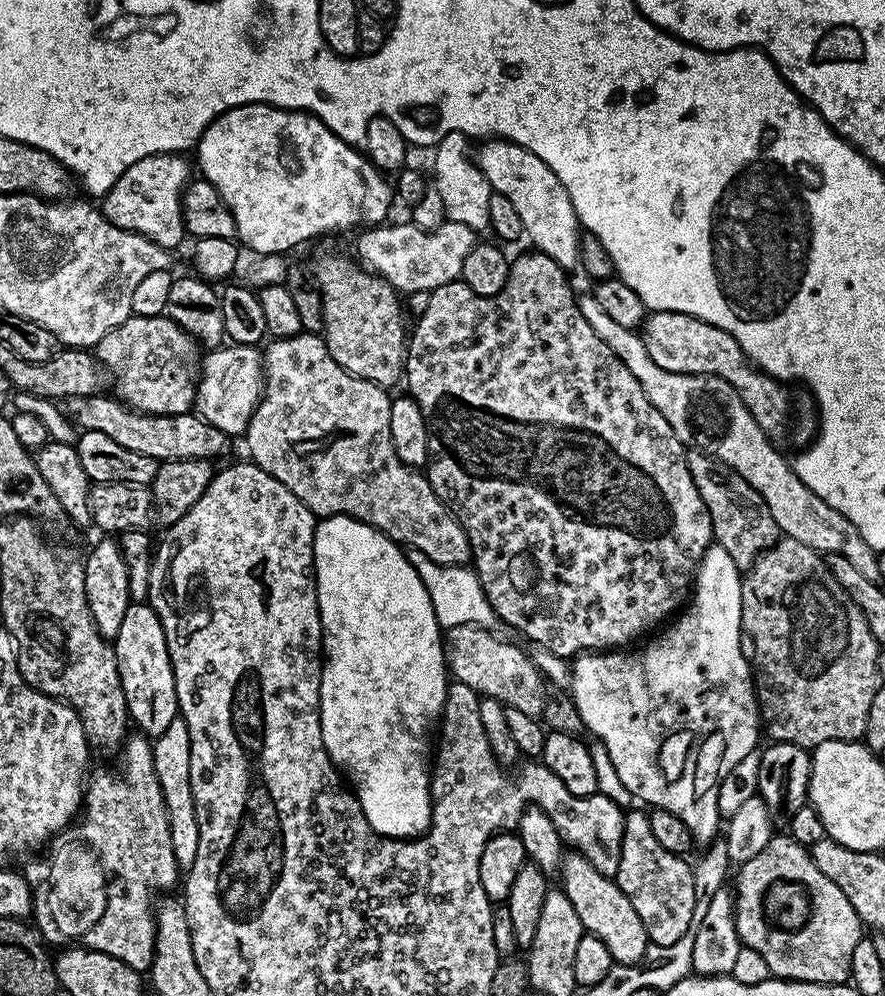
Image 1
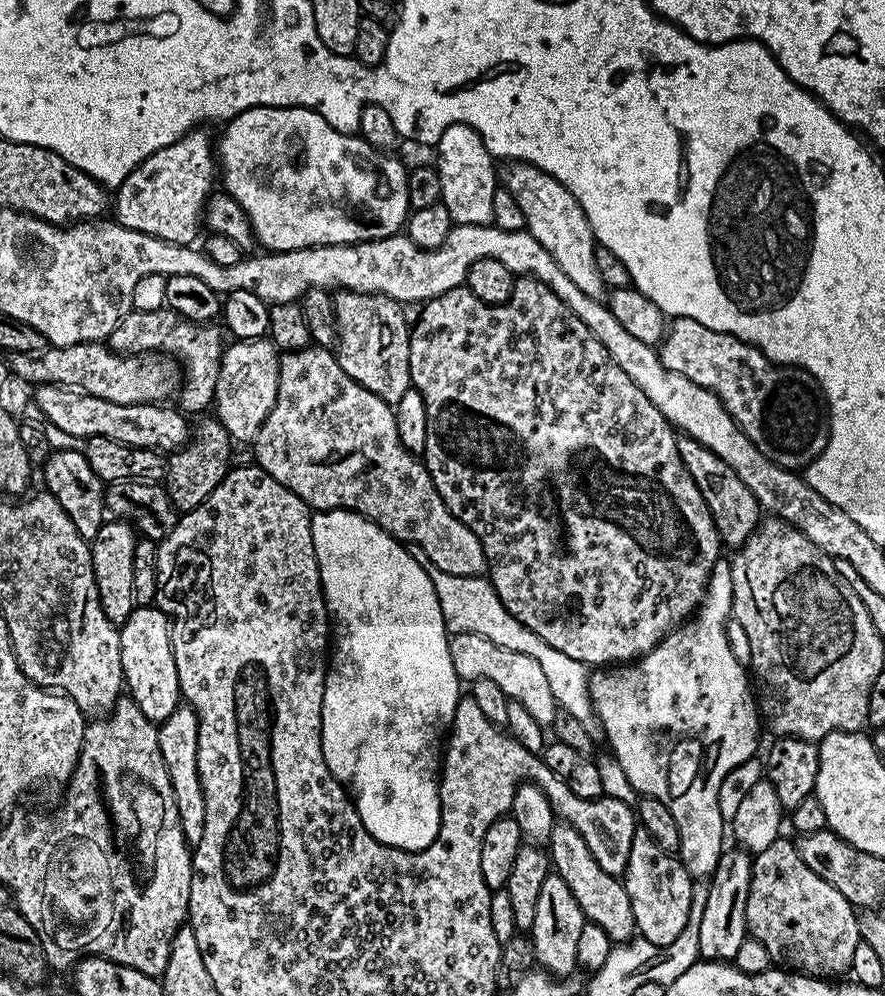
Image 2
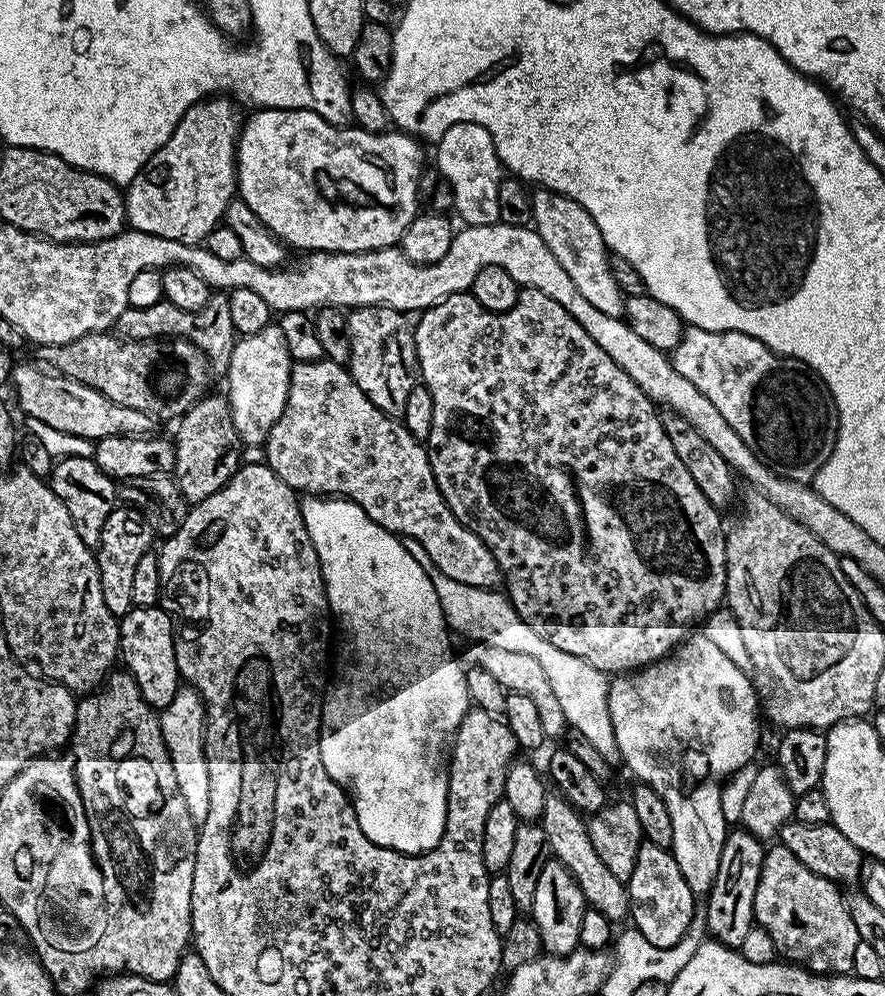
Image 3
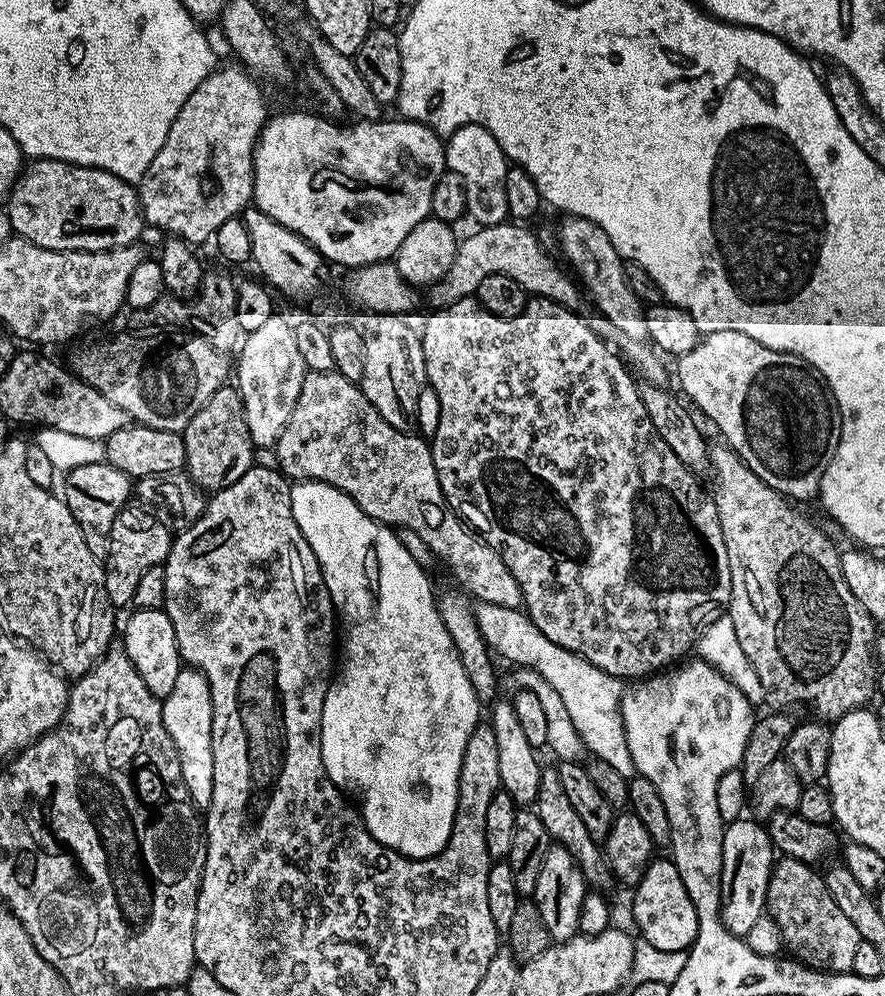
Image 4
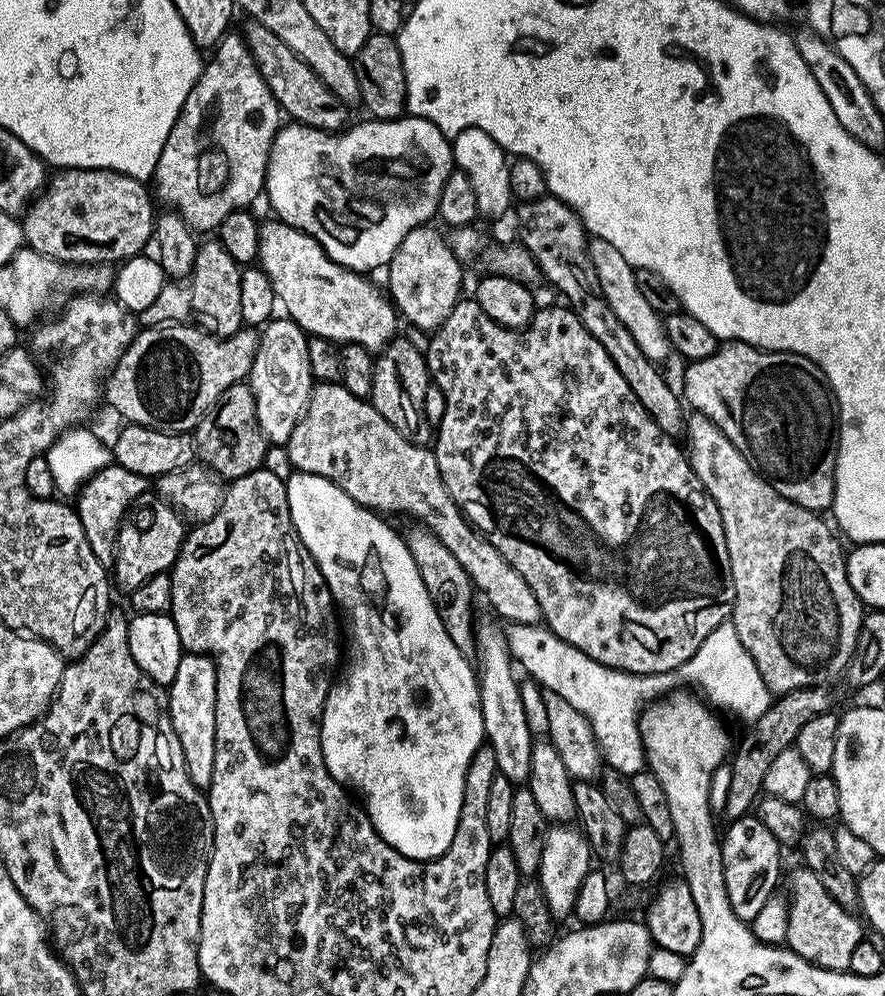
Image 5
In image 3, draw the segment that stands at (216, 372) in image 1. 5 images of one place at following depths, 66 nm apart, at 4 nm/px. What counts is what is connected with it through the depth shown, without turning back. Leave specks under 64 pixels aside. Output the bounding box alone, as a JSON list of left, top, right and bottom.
[226,326,293,446]

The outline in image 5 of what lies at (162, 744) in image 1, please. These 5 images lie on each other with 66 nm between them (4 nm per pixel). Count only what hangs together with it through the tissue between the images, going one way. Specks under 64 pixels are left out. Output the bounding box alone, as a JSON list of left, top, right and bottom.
[166,652,216,790]

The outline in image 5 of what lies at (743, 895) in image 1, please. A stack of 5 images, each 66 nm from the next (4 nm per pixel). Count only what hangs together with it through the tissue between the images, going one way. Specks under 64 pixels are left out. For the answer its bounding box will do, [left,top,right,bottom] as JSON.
[787,866,862,972]

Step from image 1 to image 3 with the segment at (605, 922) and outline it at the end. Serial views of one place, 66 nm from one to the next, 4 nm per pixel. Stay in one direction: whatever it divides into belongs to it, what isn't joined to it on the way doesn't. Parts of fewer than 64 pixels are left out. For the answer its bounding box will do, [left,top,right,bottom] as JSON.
[538,794,630,921]

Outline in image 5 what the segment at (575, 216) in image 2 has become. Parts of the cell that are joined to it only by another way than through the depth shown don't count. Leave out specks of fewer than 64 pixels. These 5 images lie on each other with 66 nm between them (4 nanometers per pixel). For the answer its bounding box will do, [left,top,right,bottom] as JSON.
[586,239,670,362]

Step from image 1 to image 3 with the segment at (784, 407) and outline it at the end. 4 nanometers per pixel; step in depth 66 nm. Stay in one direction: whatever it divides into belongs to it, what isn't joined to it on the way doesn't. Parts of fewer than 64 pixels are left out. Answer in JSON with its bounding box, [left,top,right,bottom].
[670,326,838,484]

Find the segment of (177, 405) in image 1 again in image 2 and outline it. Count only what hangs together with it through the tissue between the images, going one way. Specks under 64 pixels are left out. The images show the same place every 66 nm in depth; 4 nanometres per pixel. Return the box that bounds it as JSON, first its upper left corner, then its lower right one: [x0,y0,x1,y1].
[107,306,224,415]

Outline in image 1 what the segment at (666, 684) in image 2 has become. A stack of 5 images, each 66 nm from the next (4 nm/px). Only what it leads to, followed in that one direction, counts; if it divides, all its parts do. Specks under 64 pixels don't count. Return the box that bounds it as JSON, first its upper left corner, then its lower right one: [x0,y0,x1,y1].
[570,542,762,846]

